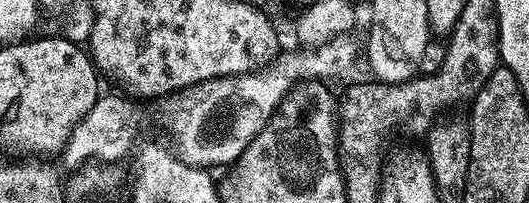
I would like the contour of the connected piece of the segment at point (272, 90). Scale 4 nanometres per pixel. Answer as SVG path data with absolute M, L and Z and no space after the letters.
M342 36L316 48L298 49L298 54L285 52L264 70L209 78L162 97L156 103L157 118L169 133L173 153L180 162L202 168L228 167L236 162L247 144L273 119L277 106L294 86L306 80L337 78L352 68L357 54L359 58L359 46L351 39Z

